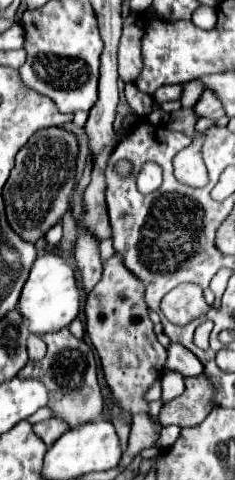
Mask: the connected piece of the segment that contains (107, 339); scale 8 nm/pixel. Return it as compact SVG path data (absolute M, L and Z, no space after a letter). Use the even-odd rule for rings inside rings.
M114 253L104 263L100 283L88 293L86 299L86 333L100 357L108 389L118 399L126 415L148 411L144 393L166 363L166 349L154 335L154 325L148 317L144 291L146 285L142 283L142 279L134 277L134 273L124 265L120 253Z

